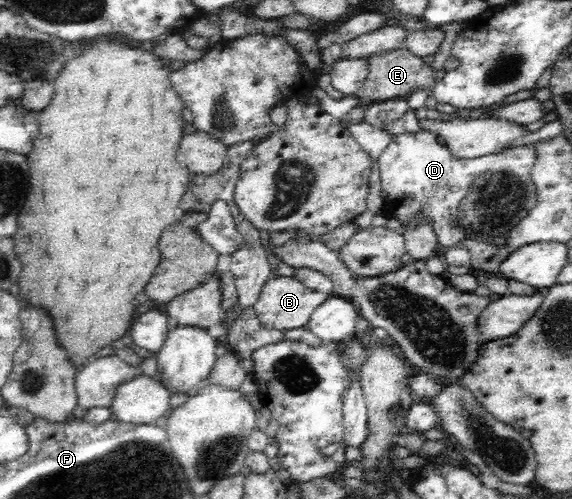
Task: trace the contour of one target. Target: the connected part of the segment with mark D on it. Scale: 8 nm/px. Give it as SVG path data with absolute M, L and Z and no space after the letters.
M408 131L405 133L400 133L398 135L393 135L391 141L386 145L386 148L381 152L379 156L379 170L380 170L380 178L381 178L381 189L383 192L386 192L385 204L384 208L384 216L391 218L395 217L400 222L400 227L398 227L398 232L402 233L403 236L403 228L405 224L408 222L409 218L421 217L421 214L426 211L426 217L428 217L428 221L432 224L432 229L436 233L436 240L438 241L438 252L443 251L444 249L452 248L459 244L460 241L464 239L474 239L478 240L483 236L498 236L498 234L502 234L502 232L506 232L510 227L514 226L519 220L532 208L534 208L534 204L538 202L538 195L535 184L531 181L530 169L534 164L534 161L537 158L536 155L535 143L525 144L523 146L516 147L508 147L500 152L494 154L488 154L486 156L480 156L480 158L468 159L466 160L456 160L451 152L448 150L448 147L445 145L440 145L438 142L438 137L435 134L432 134L428 131L418 131L412 132Z

